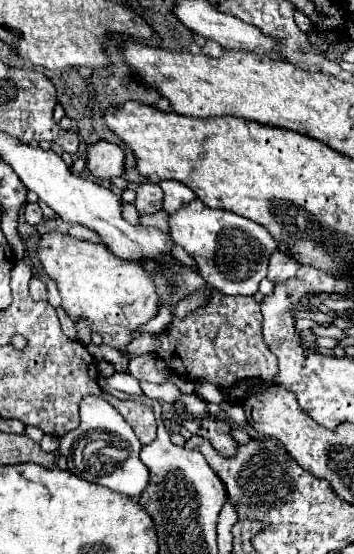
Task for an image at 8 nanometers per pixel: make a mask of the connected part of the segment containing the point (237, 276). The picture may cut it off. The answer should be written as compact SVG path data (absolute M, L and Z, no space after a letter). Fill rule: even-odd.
M198 198L170 216L170 236L178 246L182 246L198 262L198 272L204 278L204 282L216 292L222 292L226 296L254 296L258 292L260 280L266 278L268 256L278 248L278 244L274 242L274 238L268 234L264 226L252 220L246 220L242 216L236 216L234 212L228 212L228 210L208 208Z

